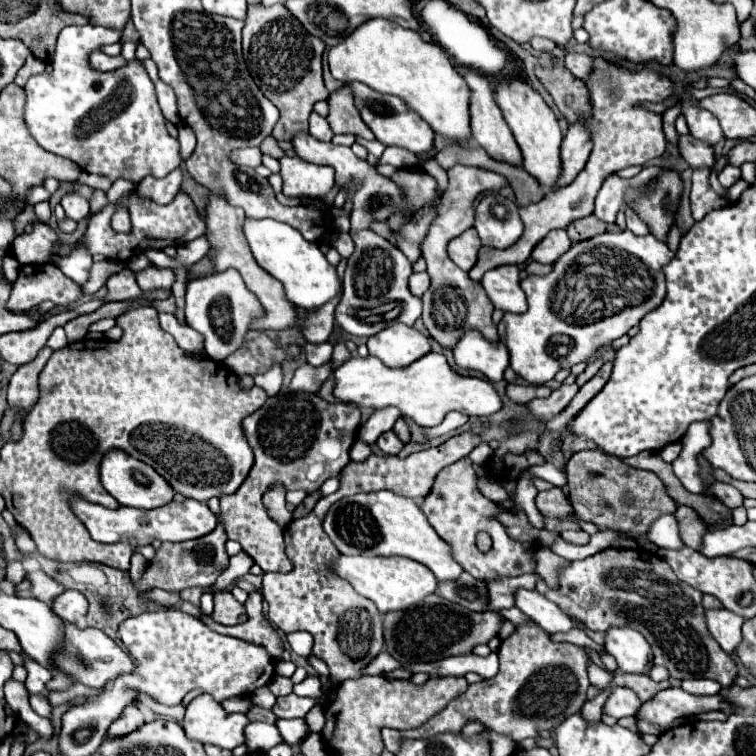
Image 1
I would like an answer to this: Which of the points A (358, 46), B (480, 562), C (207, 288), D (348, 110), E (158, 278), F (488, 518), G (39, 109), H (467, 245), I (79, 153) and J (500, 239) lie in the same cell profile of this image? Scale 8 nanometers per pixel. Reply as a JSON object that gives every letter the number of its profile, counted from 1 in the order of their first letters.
{"A":1,"B":2,"C":3,"D":4,"E":5,"F":2,"G":6,"H":7,"I":6,"J":8}

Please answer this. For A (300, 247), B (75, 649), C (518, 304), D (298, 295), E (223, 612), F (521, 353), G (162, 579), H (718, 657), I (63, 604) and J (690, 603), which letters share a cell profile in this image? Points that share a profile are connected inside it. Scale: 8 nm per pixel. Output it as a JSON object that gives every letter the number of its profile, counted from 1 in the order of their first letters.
{"A":1,"B":2,"C":3,"D":1,"E":4,"F":5,"G":6,"H":7,"I":8,"J":7}

